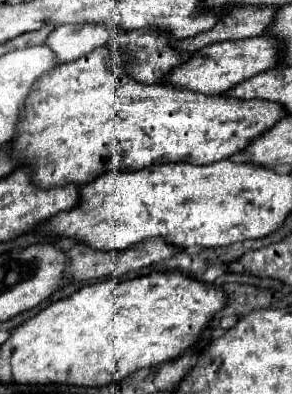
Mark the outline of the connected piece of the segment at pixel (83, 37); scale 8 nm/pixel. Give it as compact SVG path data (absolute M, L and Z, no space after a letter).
M61 25L55 31L51 31L45 45L55 53L57 63L69 63L69 61L75 61L75 59L91 53L95 47L103 47L111 35L113 35L113 31L107 31L99 25Z

